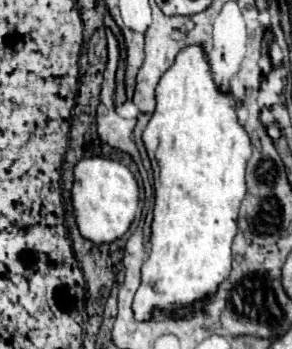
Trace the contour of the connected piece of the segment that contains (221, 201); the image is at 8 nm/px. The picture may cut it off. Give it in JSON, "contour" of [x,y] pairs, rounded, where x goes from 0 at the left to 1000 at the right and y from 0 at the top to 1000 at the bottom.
{"contour":[[[671,126],[610,149],[596,183],[555,212],[534,246],[534,315],[486,384],[527,487],[534,590],[514,676],[521,716],[486,762],[486,814],[459,848],[459,905],[473,917],[507,917],[521,883],[603,883],[610,900],[644,900],[664,860],[726,848],[747,814],[788,785],[788,705],[815,659],[815,596],[842,556],[836,493],[863,441],[849,378],[815,350],[808,315],[795,264],[753,258],[699,138]]]}

